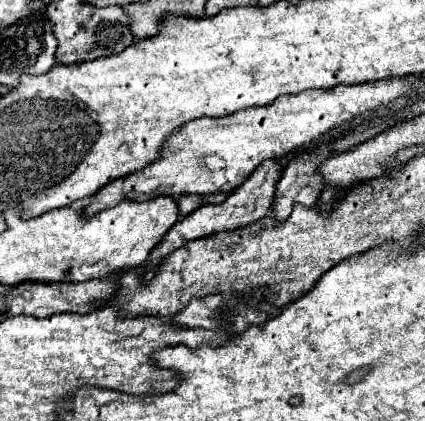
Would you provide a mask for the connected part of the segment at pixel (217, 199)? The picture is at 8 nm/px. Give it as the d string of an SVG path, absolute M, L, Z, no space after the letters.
M213 193L213 195L181 195L177 199L177 205L179 205L181 215L189 215L189 213L193 213L197 207L201 207L205 203L223 203L225 199L227 199L227 195L223 195L223 193Z

